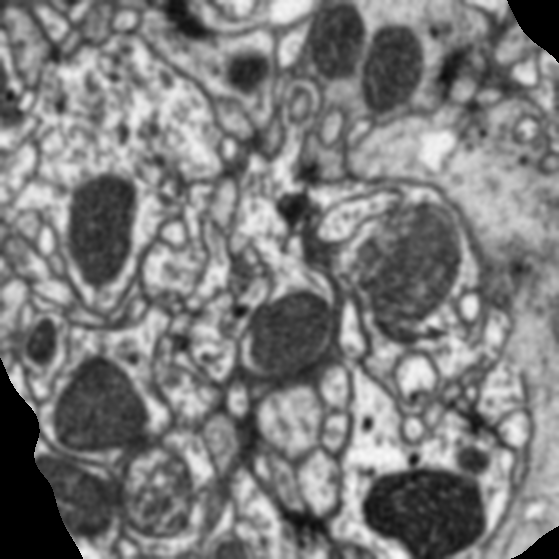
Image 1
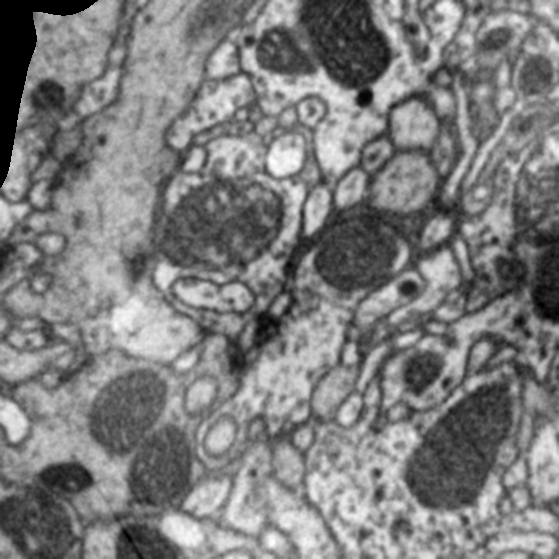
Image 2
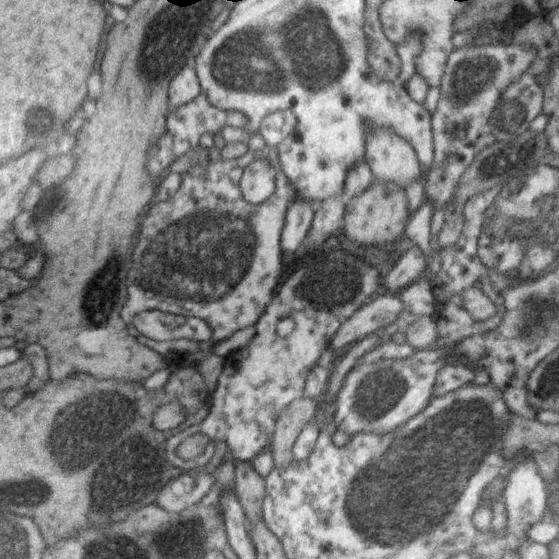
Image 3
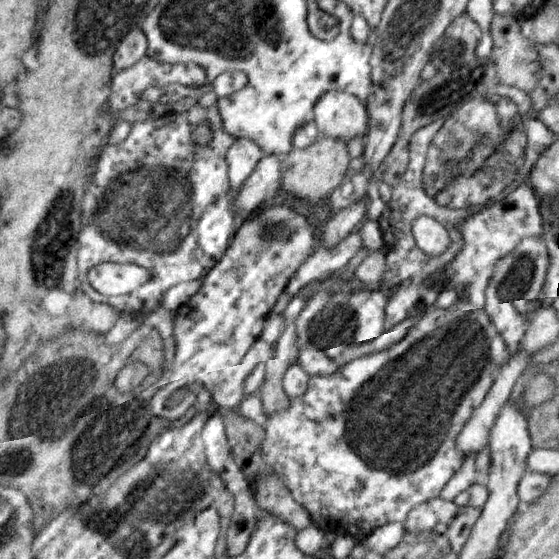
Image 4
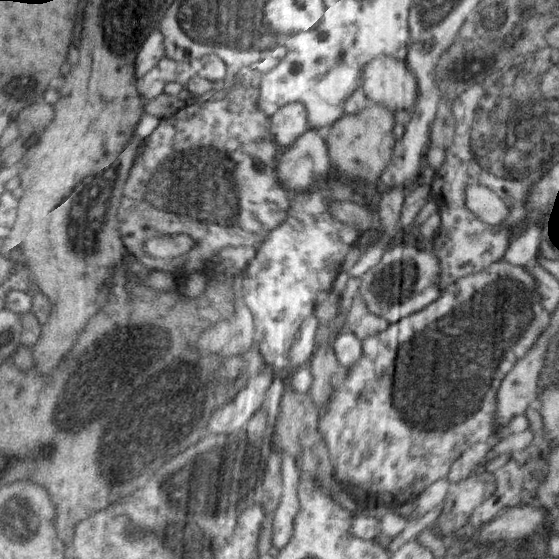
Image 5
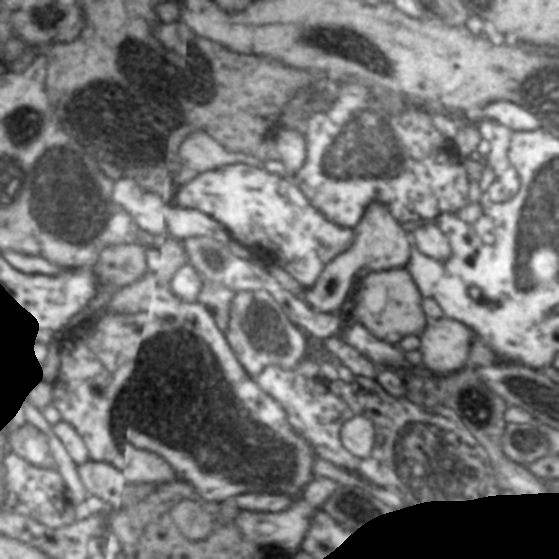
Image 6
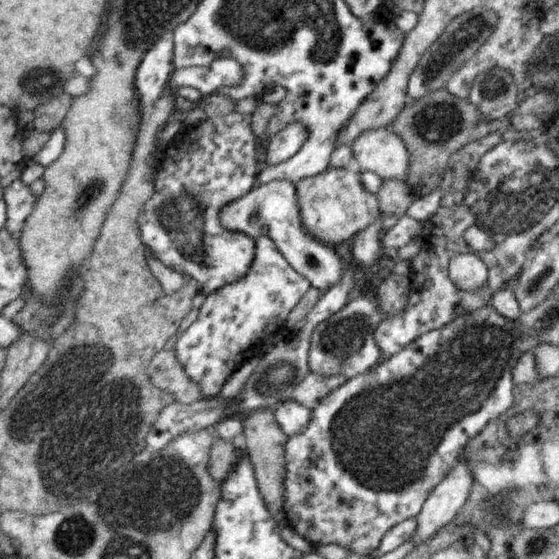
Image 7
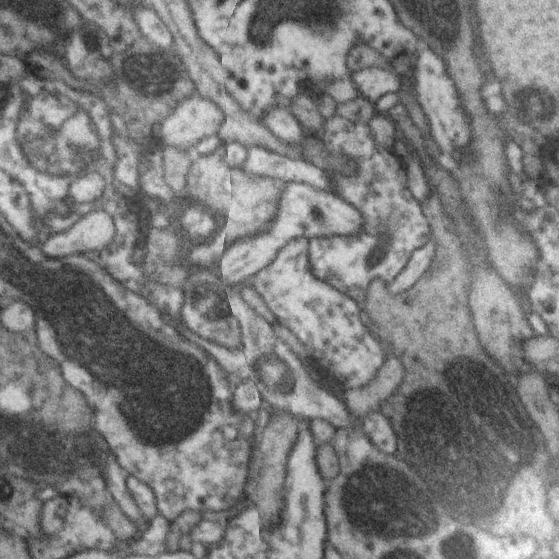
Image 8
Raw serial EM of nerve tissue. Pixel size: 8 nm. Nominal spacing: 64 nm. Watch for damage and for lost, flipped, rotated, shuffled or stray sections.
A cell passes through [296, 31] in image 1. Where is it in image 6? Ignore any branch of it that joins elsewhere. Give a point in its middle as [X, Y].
[150, 212]

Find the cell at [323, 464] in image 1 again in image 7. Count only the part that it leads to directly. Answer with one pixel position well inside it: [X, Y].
[382, 152]

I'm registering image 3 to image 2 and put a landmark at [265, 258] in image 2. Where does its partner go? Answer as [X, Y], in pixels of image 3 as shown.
[238, 290]

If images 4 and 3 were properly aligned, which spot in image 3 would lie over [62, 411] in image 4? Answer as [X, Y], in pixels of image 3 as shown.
[99, 441]

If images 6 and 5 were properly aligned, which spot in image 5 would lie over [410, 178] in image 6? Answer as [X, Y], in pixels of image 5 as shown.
[224, 148]

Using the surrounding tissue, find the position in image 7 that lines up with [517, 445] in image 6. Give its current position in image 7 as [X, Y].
[496, 91]

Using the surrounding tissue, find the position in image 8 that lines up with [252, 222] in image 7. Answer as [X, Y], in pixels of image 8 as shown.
[315, 222]

